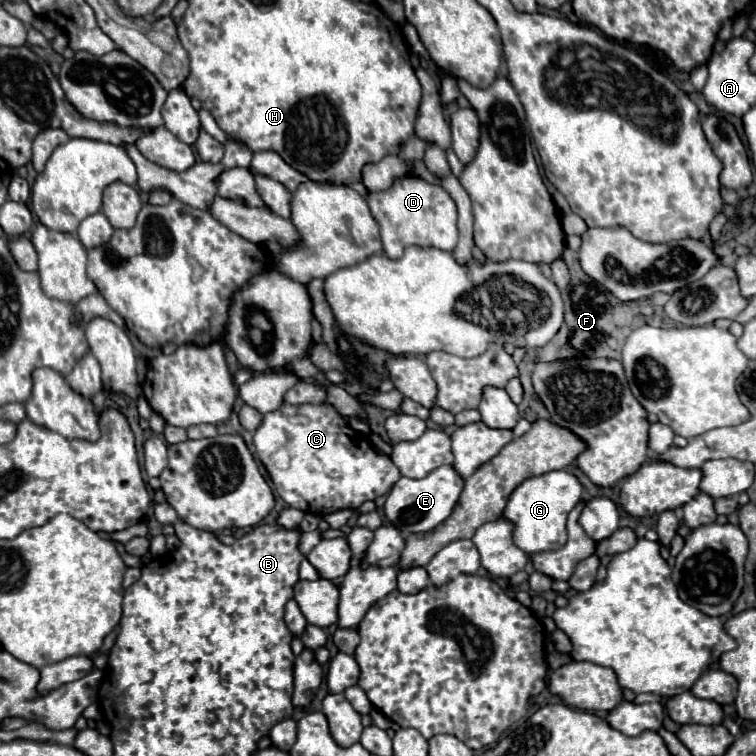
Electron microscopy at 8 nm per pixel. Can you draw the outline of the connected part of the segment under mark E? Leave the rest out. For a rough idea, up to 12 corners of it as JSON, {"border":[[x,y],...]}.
{"border":[[453,466],[399,478],[385,516],[405,536],[451,516],[465,480]]}

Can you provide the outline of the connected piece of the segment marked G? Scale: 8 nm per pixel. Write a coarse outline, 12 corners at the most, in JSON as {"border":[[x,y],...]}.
{"border":[[575,474],[527,478],[503,516],[525,554],[567,542],[565,522],[581,502]]}

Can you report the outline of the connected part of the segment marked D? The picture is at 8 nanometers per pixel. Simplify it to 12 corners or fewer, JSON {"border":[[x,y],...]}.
{"border":[[407,174],[367,204],[383,252],[453,250],[457,208],[441,186]]}

